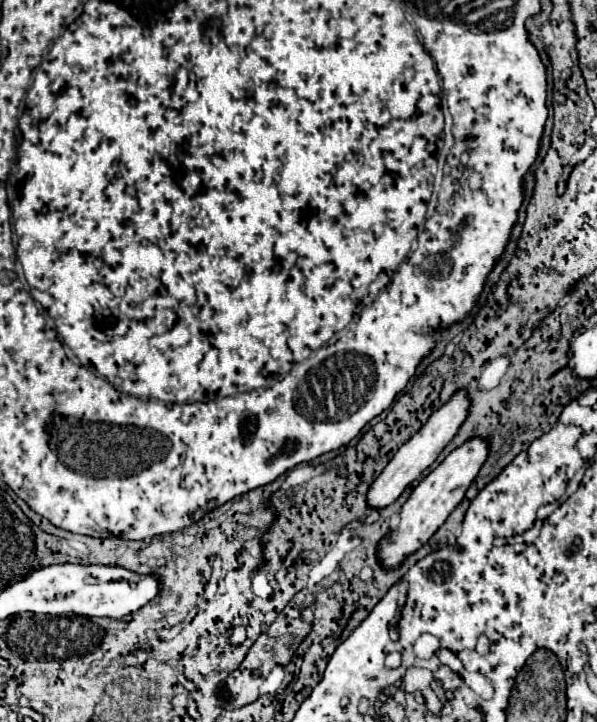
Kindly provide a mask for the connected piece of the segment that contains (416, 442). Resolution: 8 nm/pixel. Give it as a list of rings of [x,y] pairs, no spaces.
[[[465,392],[453,394],[453,398],[451,398],[443,408],[439,408],[439,410],[429,418],[429,422],[397,450],[397,454],[389,460],[389,464],[387,464],[385,470],[377,476],[377,480],[373,480],[373,484],[371,484],[369,492],[367,492],[367,506],[369,506],[371,510],[381,510],[381,508],[393,504],[393,502],[405,492],[407,486],[411,486],[415,480],[419,480],[419,478],[423,476],[423,472],[437,460],[437,456],[441,454],[441,450],[443,450],[443,448],[451,442],[451,438],[457,434],[459,426],[461,426],[463,420],[467,418],[467,412],[469,412],[467,394],[465,394]]]

